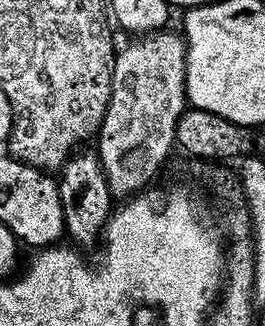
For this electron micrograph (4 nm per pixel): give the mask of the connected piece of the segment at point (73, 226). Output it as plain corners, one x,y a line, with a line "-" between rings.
80,149
65,161
58,172
58,197
62,201
62,217
67,238
77,248
92,247
101,242
108,216
114,210
114,196
108,188
108,178
95,150

